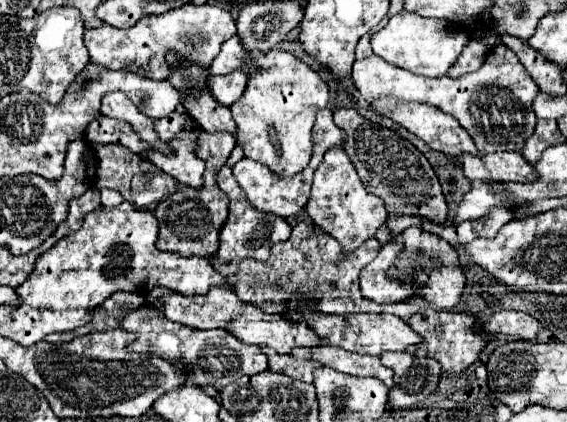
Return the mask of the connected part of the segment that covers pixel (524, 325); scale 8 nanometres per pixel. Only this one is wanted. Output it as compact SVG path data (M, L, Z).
M501 310L489 318L489 322L483 324L485 332L491 334L505 334L505 336L517 336L521 340L533 340L543 326L525 312L515 310Z

